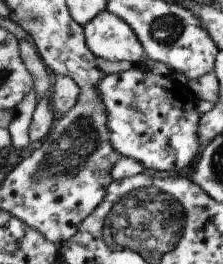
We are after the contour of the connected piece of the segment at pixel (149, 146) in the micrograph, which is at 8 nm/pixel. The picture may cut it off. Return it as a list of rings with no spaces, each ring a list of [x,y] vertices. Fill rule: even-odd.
[[[139,66],[126,72],[107,74],[97,92],[107,108],[107,126],[111,145],[122,157],[139,160],[145,171],[181,172],[199,154],[202,114],[197,110],[198,99],[188,87],[179,86],[171,76],[159,76]]]

